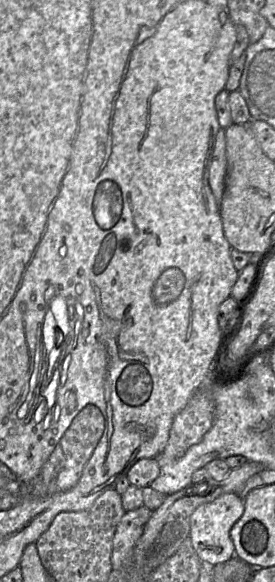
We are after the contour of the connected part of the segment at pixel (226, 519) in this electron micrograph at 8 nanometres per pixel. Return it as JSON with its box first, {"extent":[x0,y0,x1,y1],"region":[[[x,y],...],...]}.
{"extent":[189,493,244,566],"region":[[[226,493],[194,510],[190,517],[189,537],[203,564],[214,566],[235,555],[235,546],[230,537],[230,530],[243,515],[244,508],[244,500],[237,493]]]}

